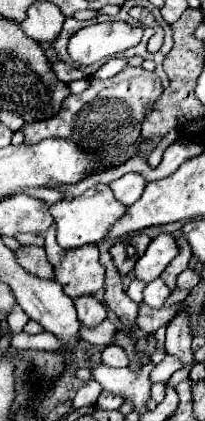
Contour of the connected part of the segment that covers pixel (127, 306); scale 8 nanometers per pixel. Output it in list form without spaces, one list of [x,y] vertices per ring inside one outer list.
[[[108,253],[100,255],[100,265],[106,267],[106,287],[104,287],[104,305],[118,315],[124,327],[134,327],[134,319],[138,315],[138,305],[126,295],[122,287],[122,277],[116,273],[112,257]]]

